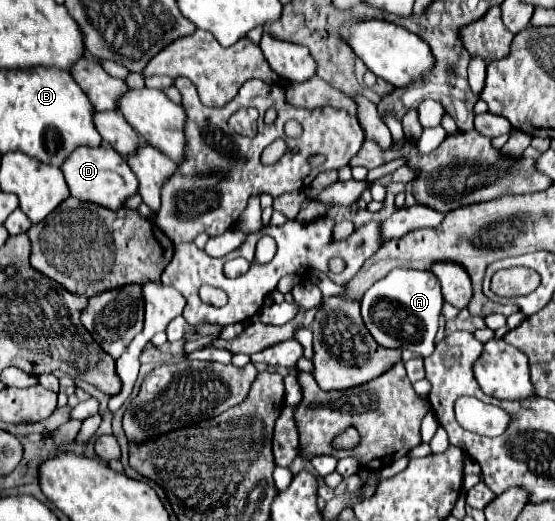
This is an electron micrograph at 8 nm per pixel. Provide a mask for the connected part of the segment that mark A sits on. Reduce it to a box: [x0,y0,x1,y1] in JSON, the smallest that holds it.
[361,269,443,357]

